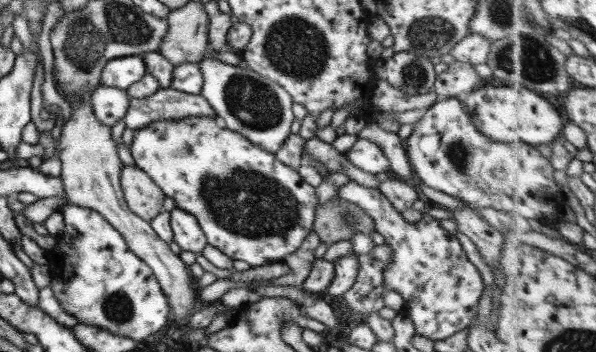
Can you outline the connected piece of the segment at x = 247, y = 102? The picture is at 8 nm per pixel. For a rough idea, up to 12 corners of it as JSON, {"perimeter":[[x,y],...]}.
{"perimeter":[[199,62],[200,95],[223,127],[275,155],[291,95],[249,67]]}

